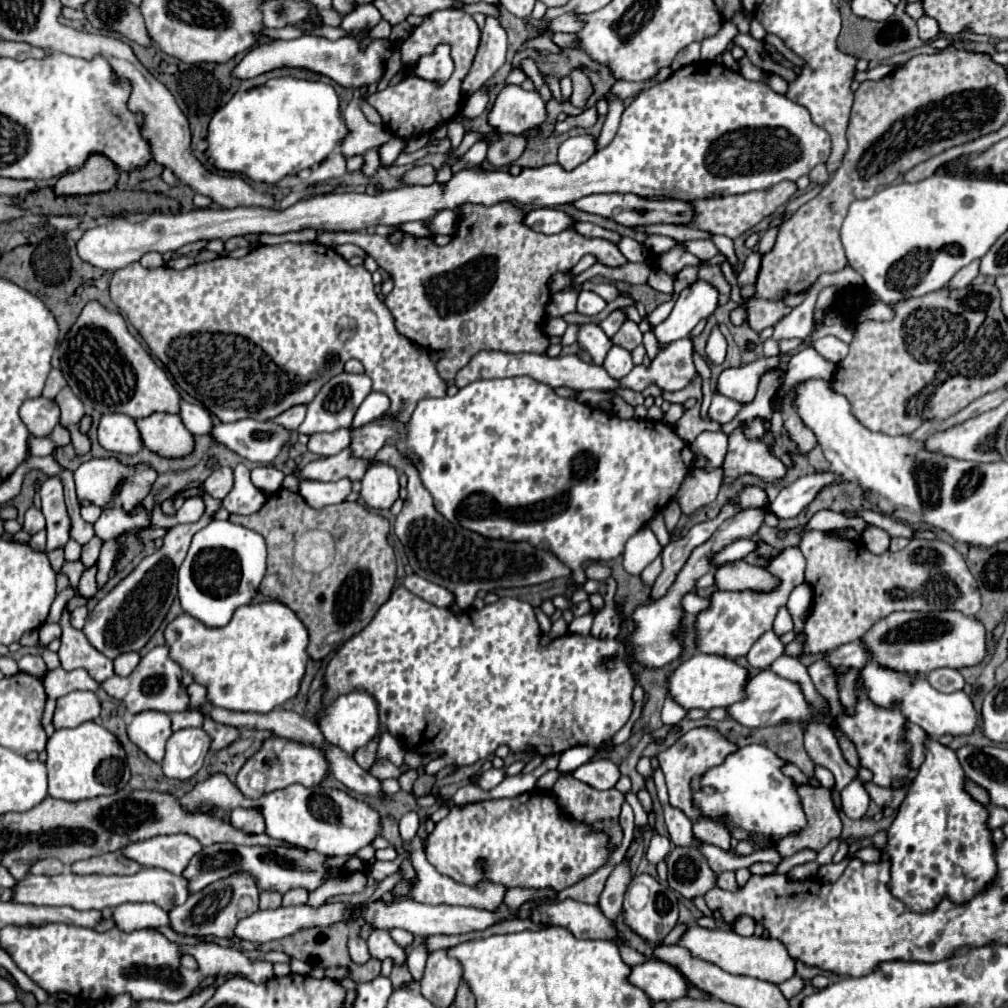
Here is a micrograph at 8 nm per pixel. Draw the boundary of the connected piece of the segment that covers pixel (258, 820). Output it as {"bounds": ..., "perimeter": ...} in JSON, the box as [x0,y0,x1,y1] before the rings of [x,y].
{"bounds":[230,808,264,834],"perimeter":[[[236,808],[230,814],[230,824],[236,830],[242,830],[244,834],[262,834],[264,832],[264,820],[258,810],[252,808]]]}

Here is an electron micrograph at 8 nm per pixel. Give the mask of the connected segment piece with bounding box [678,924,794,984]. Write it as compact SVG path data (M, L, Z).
M692 924L680 936L678 946L686 948L692 956L696 956L700 960L720 966L722 970L726 970L730 974L746 974L746 976L774 982L774 984L780 984L794 976L794 960L788 956L786 948L778 940L772 940L772 938L756 938L756 936L744 938L736 932L710 930L710 928L700 928L698 924Z

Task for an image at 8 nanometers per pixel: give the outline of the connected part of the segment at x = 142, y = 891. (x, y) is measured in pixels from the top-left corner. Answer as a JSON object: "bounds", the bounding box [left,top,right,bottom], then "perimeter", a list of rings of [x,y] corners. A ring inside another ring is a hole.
{"bounds":[14,868,190,912],"perimeter":[[[144,868],[130,876],[104,876],[104,874],[58,874],[58,876],[26,876],[18,882],[14,890],[14,902],[20,904],[36,904],[36,906],[72,906],[76,910],[102,910],[106,906],[116,908],[124,902],[154,902],[166,912],[178,904],[184,904],[190,896],[188,880],[166,870]]]}

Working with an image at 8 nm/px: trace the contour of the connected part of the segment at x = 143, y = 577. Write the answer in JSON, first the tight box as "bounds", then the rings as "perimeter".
{"bounds":[84,496,220,658],"perimeter":[[[212,496],[204,498],[206,510],[202,514],[202,518],[194,524],[180,524],[176,528],[170,528],[168,534],[164,536],[164,544],[160,550],[156,550],[152,556],[146,556],[124,580],[120,580],[98,604],[96,608],[90,612],[90,618],[86,620],[84,626],[84,634],[88,638],[88,642],[102,652],[108,658],[116,658],[122,652],[136,652],[140,650],[150,638],[152,634],[158,630],[158,626],[162,624],[166,612],[170,610],[172,600],[176,598],[176,572],[188,552],[190,540],[192,536],[202,530],[204,526],[208,526],[214,518],[214,514],[220,510],[220,502]]]}

